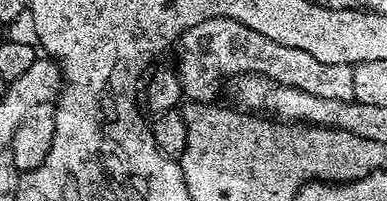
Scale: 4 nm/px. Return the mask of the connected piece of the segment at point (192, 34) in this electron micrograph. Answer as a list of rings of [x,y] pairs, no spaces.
[[[212,17],[207,19],[207,23],[199,23],[199,27],[191,27],[182,35],[179,42],[180,49],[181,62],[175,65],[175,69],[180,74],[184,96],[193,103],[212,102],[224,77],[237,79],[246,73],[257,73],[260,77],[278,81],[281,85],[307,91],[307,95],[319,95],[319,99],[354,100],[356,93],[353,92],[356,91],[357,84],[359,85],[354,66],[343,63],[319,63],[319,59],[307,55],[307,51],[299,51],[295,47],[275,43],[275,39],[267,39],[267,35],[259,35],[259,31],[253,31],[251,27],[230,17]]]

